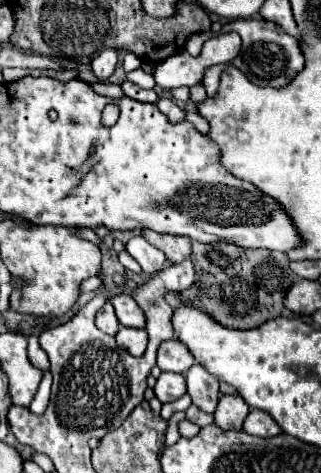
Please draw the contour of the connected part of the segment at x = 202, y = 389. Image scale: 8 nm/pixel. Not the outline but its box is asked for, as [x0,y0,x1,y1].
[185,364,219,412]

